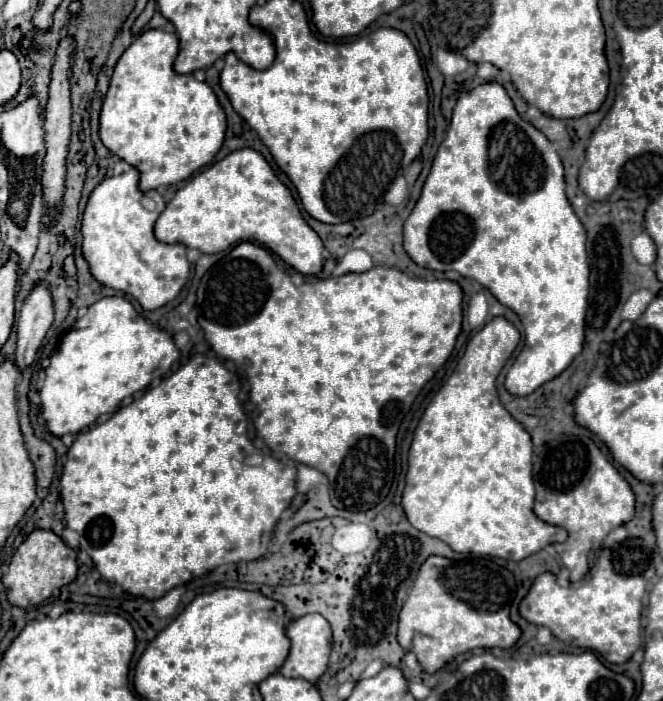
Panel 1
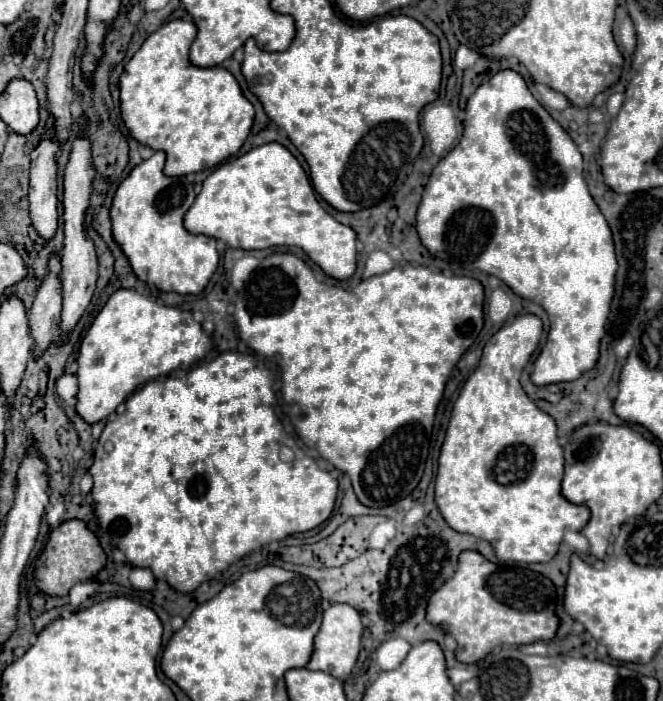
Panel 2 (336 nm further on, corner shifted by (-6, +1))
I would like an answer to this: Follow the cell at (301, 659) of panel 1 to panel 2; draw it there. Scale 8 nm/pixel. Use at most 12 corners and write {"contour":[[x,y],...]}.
{"contour":[[324,611],[308,669],[346,679],[360,653],[360,613]]}

